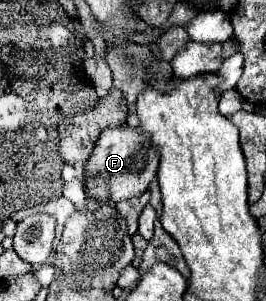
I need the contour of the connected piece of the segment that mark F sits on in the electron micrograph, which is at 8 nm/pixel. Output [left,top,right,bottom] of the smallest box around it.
[85,124,159,202]

